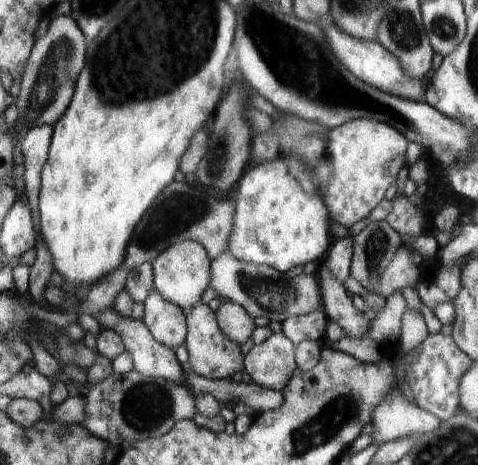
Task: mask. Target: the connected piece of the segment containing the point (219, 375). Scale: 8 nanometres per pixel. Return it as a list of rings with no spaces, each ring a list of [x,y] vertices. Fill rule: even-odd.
[[[206,304],[196,305],[188,311],[188,318],[189,338],[186,338],[186,348],[189,352],[189,361],[187,366],[196,373],[212,379],[228,379],[228,376],[232,376],[234,372],[240,372],[244,356],[233,339],[224,332],[220,332],[212,310]]]

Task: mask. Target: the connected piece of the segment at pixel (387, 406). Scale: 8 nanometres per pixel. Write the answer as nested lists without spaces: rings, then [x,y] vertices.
[[[394,388],[390,396],[374,408],[374,426],[368,433],[372,443],[384,444],[390,440],[432,432],[440,424],[440,418],[422,410],[415,402],[410,402],[402,391]]]

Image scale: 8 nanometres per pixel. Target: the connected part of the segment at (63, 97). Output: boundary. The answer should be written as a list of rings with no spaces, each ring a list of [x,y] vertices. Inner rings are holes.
[[[56,16],[45,26],[43,35],[30,53],[26,63],[26,72],[22,75],[20,93],[15,99],[9,114],[15,126],[24,126],[26,130],[36,126],[54,126],[65,116],[76,92],[78,75],[86,66],[86,47],[89,40],[70,16]]]

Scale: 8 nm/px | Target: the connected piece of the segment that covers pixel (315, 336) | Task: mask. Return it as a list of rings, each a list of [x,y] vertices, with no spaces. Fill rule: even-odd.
[[[314,310],[313,313],[290,317],[282,323],[283,333],[296,347],[302,340],[325,342],[325,331],[328,324],[328,315],[323,310]]]

